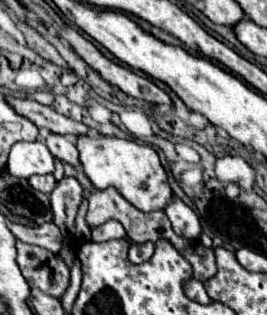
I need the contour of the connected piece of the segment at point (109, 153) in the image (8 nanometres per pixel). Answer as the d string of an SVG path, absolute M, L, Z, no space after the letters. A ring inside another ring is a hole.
M80 134L76 136L76 148L80 152L80 166L94 188L98 190L106 190L110 186L116 188L132 206L136 206L142 212L162 210L166 202L172 200L172 190L168 186L166 172L152 146L114 136ZM140 184L146 184L148 188L142 190Z

